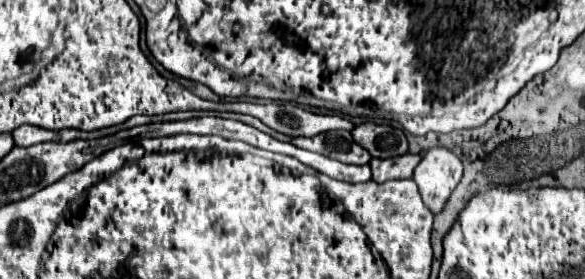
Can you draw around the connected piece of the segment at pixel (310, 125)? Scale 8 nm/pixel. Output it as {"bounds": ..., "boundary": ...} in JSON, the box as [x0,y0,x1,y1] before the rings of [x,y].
{"bounds":[231,102,353,136],"boundary":[[[231,102],[233,112],[251,114],[265,122],[269,128],[287,136],[315,136],[327,130],[353,130],[353,124],[337,114],[313,114],[297,104],[253,104]]]}

